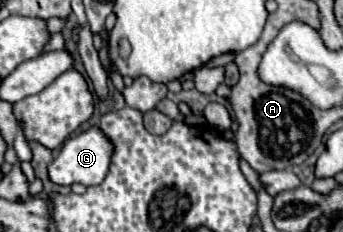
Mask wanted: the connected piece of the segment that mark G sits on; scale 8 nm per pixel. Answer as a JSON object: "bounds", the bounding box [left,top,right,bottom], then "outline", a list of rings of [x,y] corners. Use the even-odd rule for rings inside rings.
{"bounds":[48,126,114,186],"outline":[[[90,126],[86,132],[74,136],[74,138],[68,138],[64,142],[60,154],[54,158],[54,162],[48,168],[50,180],[60,186],[70,186],[74,182],[84,184],[84,186],[96,186],[108,174],[112,152],[114,152],[112,140],[108,140],[108,136],[104,136],[104,132],[100,132],[98,126]]]}

